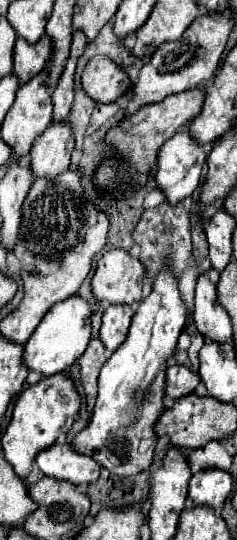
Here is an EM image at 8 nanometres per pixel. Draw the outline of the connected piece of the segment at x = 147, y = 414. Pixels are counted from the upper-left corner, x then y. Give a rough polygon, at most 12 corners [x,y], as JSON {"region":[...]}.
{"region":[[155,275],[99,375],[73,447],[115,475],[153,461],[165,371],[187,321]]}

